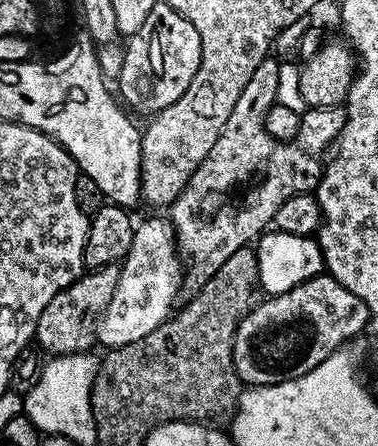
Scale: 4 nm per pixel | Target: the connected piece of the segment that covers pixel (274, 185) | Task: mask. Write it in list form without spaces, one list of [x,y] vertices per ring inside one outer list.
[[[264,58],[262,64],[254,68],[246,88],[242,88],[242,96],[238,96],[238,104],[234,104],[230,112],[230,120],[226,120],[226,128],[222,128],[218,140],[214,140],[214,148],[210,148],[206,160],[198,164],[194,176],[190,176],[186,188],[182,188],[170,207],[176,248],[183,265],[184,262],[188,265],[188,282],[192,288],[203,286],[205,280],[214,276],[214,272],[218,272],[218,268],[222,268],[222,264],[226,264],[226,260],[238,252],[238,248],[255,243],[272,226],[274,212],[278,212],[278,208],[282,208],[282,203],[290,200],[290,196],[315,191],[320,183],[321,163],[344,127],[346,110],[343,105],[318,106],[305,109],[300,115],[298,136],[294,136],[294,140],[279,142],[271,138],[264,127],[264,114],[277,105],[280,62],[274,58]]]

